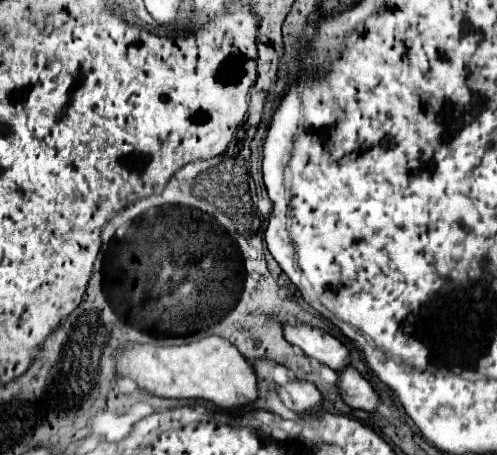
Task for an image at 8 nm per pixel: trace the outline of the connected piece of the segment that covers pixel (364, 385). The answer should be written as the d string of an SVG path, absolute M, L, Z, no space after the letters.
M348 366L340 372L340 394L342 400L346 400L346 404L350 408L358 408L358 410L366 410L366 412L376 412L378 404L380 404L380 396L374 392L374 388L358 374L356 368Z

